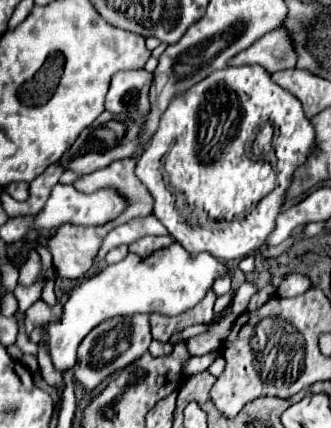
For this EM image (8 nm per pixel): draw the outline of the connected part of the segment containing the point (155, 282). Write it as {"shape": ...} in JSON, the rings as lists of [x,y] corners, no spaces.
{"shape":[[[173,243],[165,249],[159,249],[145,259],[127,253],[127,257],[115,265],[107,265],[97,275],[85,279],[69,297],[63,307],[63,319],[59,323],[49,323],[47,333],[51,341],[51,361],[55,371],[65,373],[75,367],[79,341],[101,321],[115,315],[133,315],[133,313],[163,313],[179,315],[185,309],[195,307],[213,281],[227,273],[225,263],[217,261],[209,253],[191,255],[181,243]]]}

